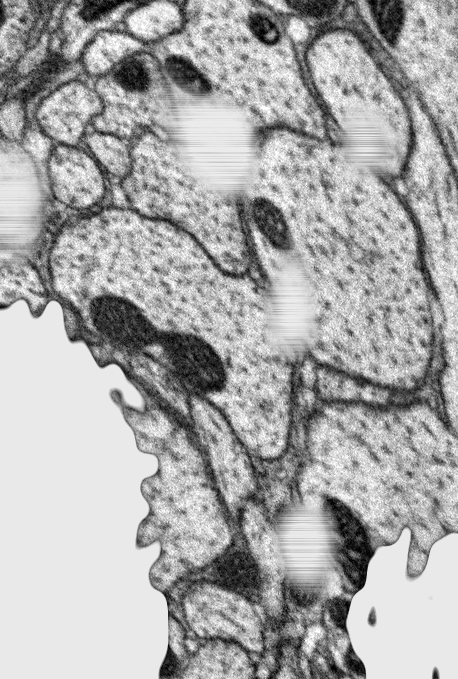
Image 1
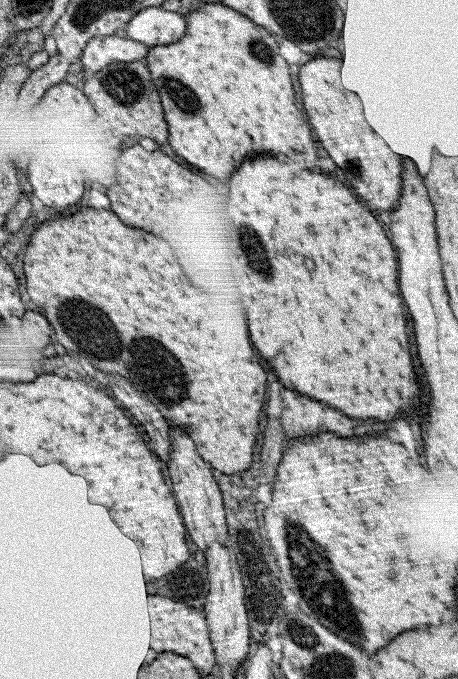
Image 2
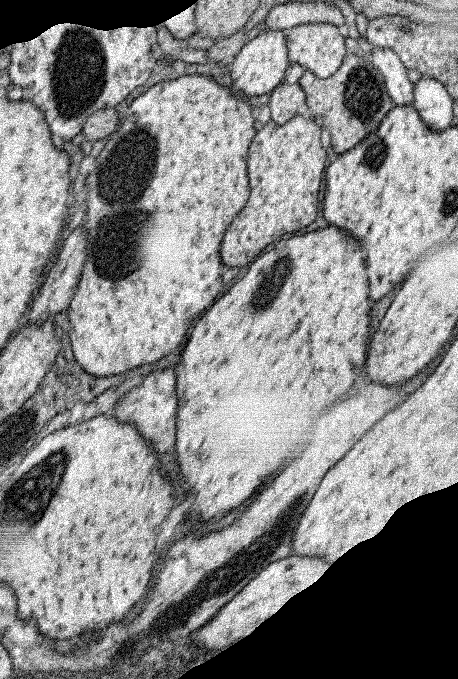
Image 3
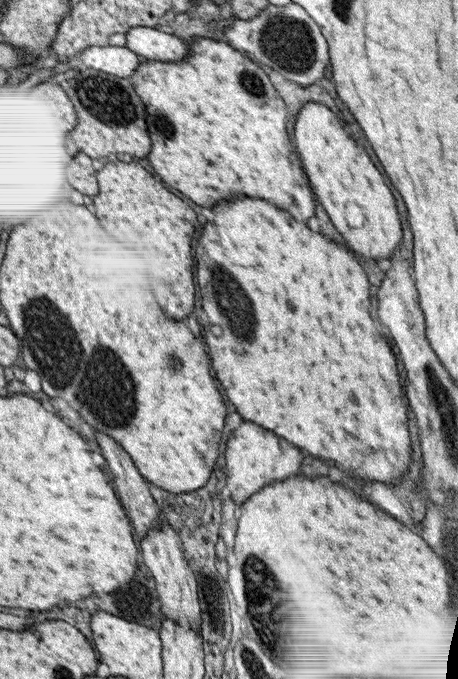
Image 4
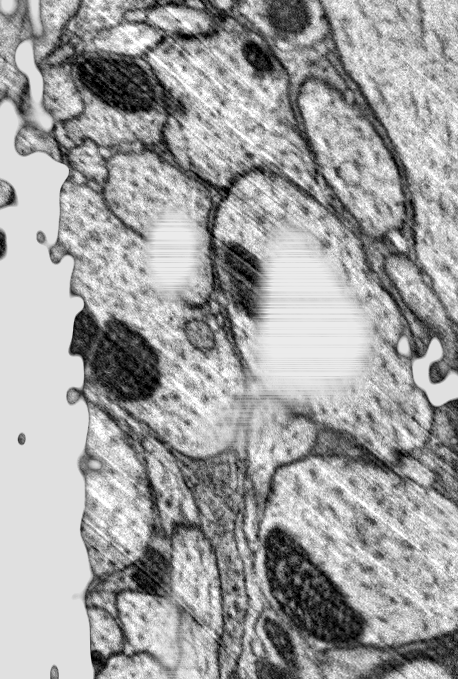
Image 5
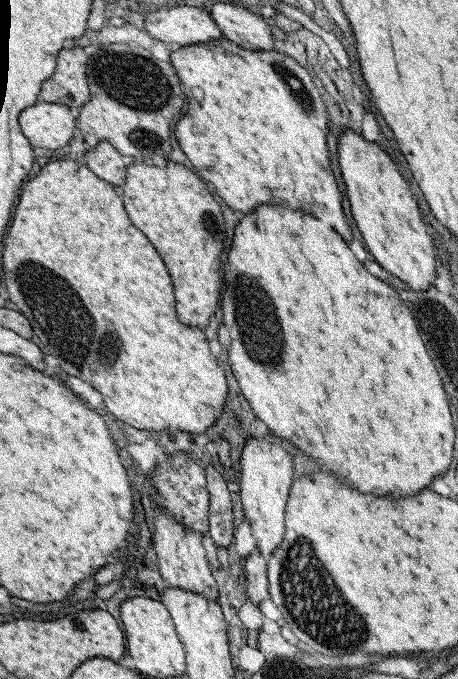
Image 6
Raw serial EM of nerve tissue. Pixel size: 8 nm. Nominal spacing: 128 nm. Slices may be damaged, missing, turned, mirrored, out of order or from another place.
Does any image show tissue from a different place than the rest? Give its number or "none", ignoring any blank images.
none

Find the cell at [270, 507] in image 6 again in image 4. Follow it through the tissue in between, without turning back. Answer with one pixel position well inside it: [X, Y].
[255, 459]

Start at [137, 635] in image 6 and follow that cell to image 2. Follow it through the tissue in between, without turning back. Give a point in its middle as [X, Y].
[171, 627]

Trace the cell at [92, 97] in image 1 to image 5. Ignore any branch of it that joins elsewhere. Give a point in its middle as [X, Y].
[53, 98]

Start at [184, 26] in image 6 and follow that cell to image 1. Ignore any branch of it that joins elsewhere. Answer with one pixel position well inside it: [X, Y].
[110, 48]

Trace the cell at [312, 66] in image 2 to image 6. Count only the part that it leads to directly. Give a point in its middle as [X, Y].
[389, 218]

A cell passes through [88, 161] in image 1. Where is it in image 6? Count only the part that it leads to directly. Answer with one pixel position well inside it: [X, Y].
[51, 126]

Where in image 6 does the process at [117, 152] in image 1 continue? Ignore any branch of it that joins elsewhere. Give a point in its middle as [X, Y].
[106, 162]

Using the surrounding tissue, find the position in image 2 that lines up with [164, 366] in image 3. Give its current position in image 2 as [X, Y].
[266, 394]

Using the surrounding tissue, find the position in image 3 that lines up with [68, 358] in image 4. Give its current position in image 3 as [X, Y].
[122, 178]

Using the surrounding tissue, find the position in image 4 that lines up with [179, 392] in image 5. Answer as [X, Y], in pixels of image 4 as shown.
[141, 417]

